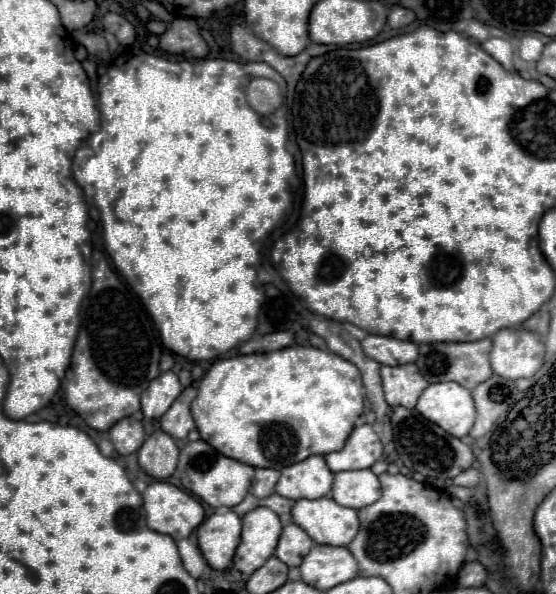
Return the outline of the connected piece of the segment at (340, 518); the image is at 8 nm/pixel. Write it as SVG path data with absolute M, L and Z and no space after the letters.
M298 499L292 507L292 519L316 543L346 547L358 533L358 513L338 505L334 499Z

